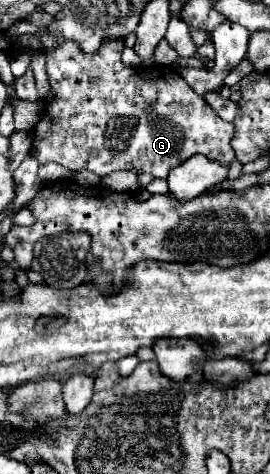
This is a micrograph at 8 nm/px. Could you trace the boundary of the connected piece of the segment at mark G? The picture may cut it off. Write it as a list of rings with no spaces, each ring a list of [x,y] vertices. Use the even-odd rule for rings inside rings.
[[[124,40],[102,42],[94,54],[82,54],[76,42],[60,42],[54,50],[46,52],[46,74],[54,98],[46,102],[42,120],[34,126],[32,154],[40,164],[58,162],[70,172],[90,170],[98,176],[106,176],[114,170],[134,170],[150,172],[156,178],[166,178],[168,172],[188,160],[194,154],[202,154],[212,160],[222,160],[222,164],[232,164],[234,150],[230,146],[234,126],[224,122],[210,104],[198,96],[188,82],[172,66],[150,66],[128,68],[120,60],[120,48]]]

